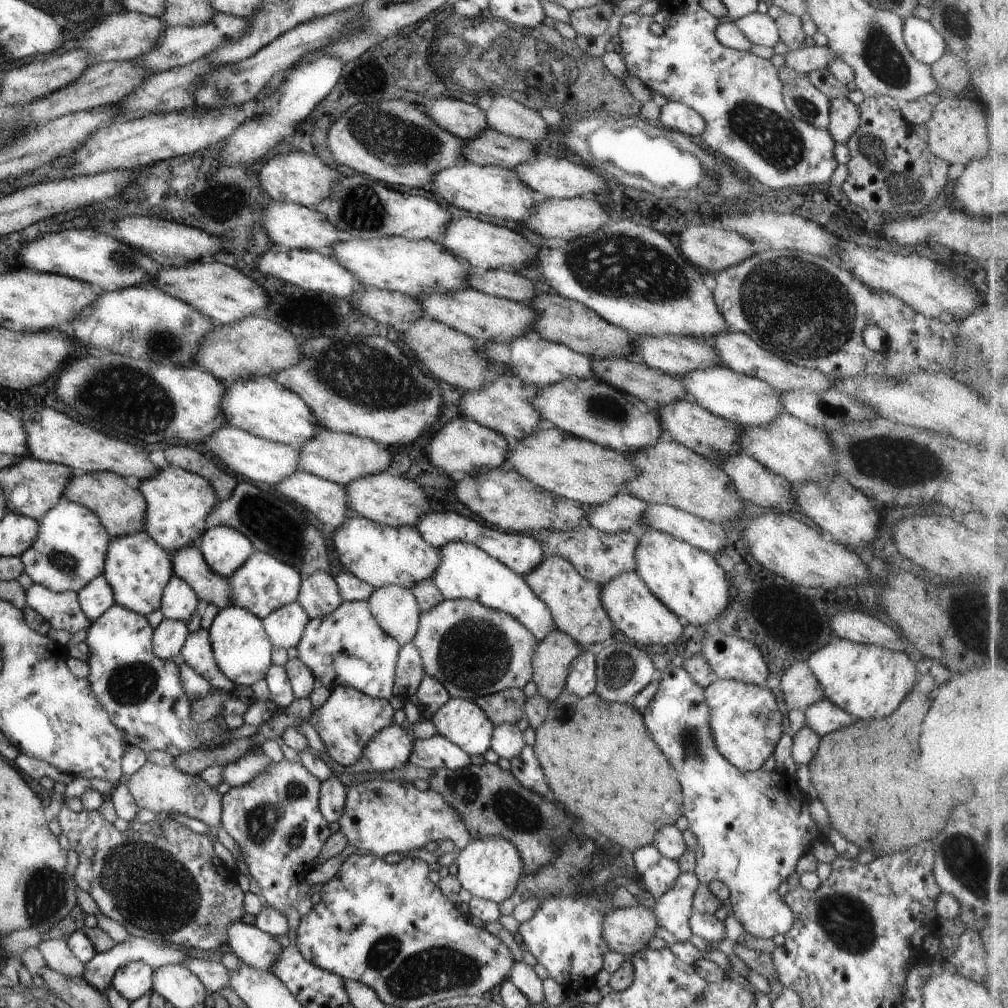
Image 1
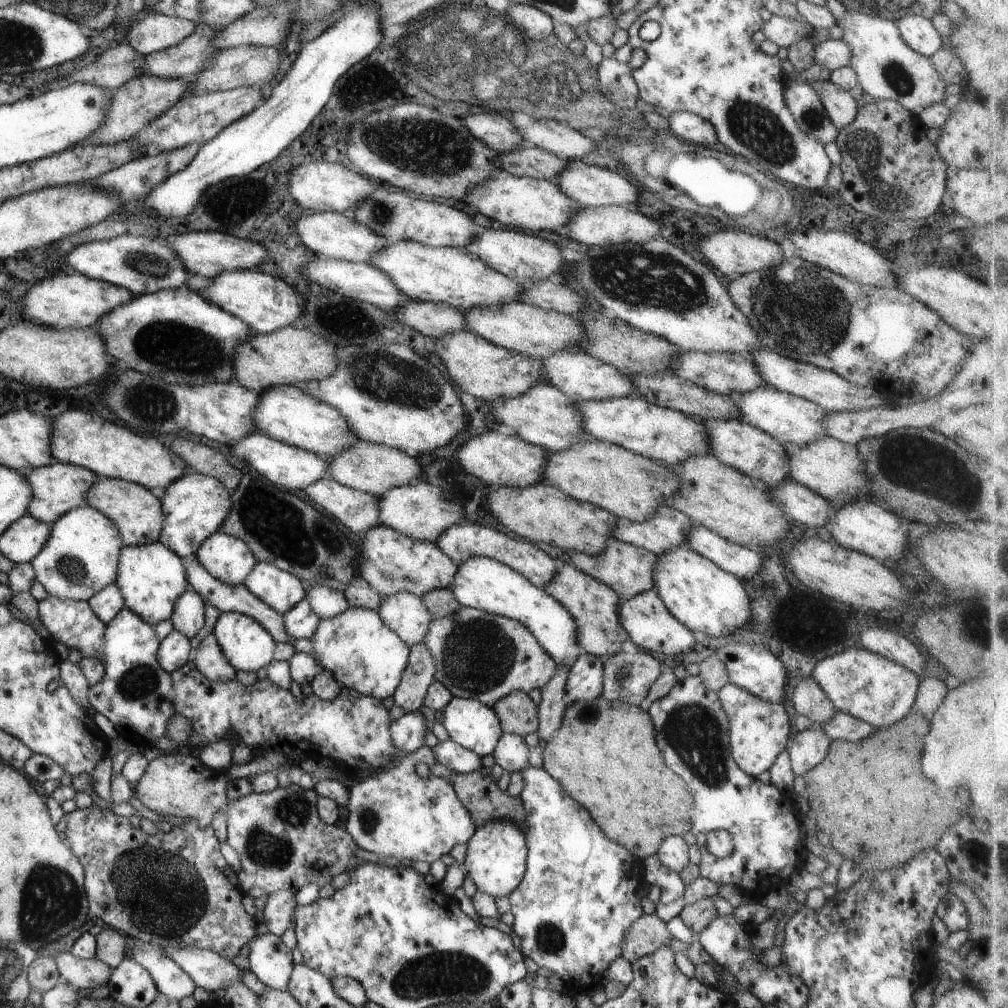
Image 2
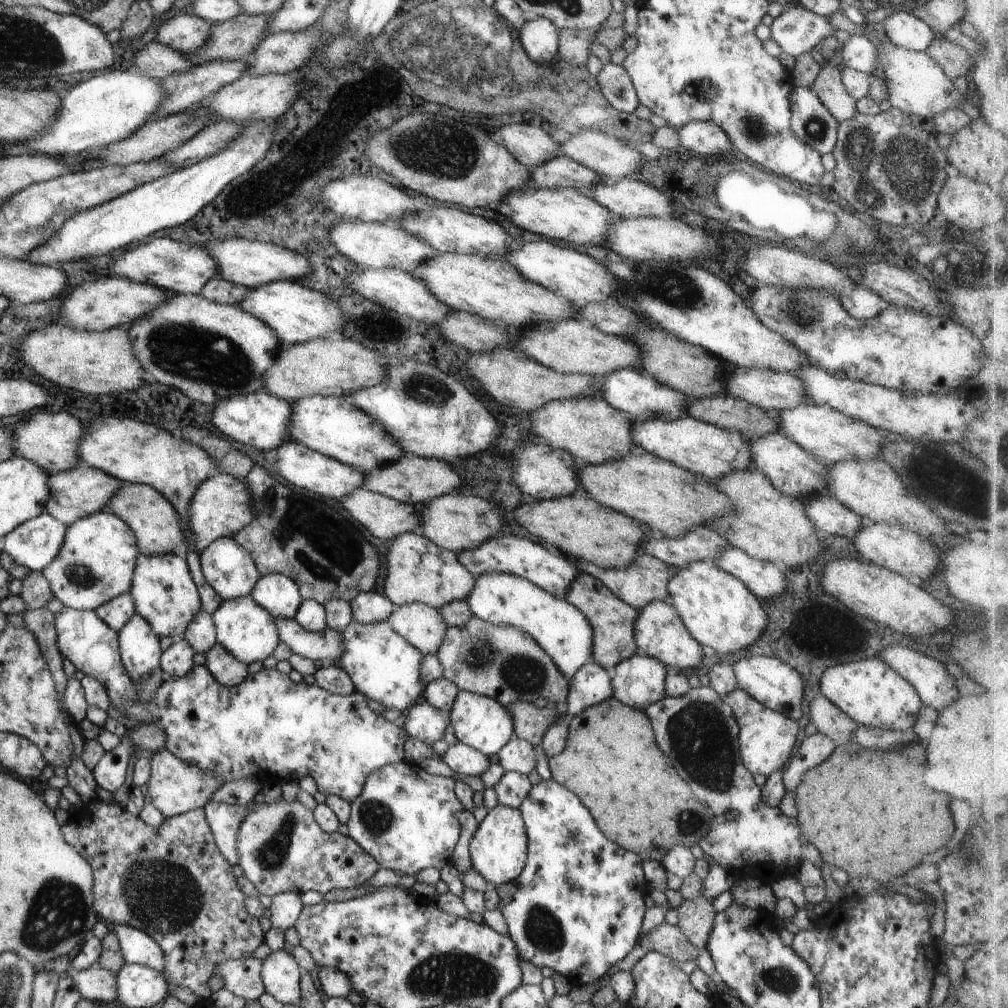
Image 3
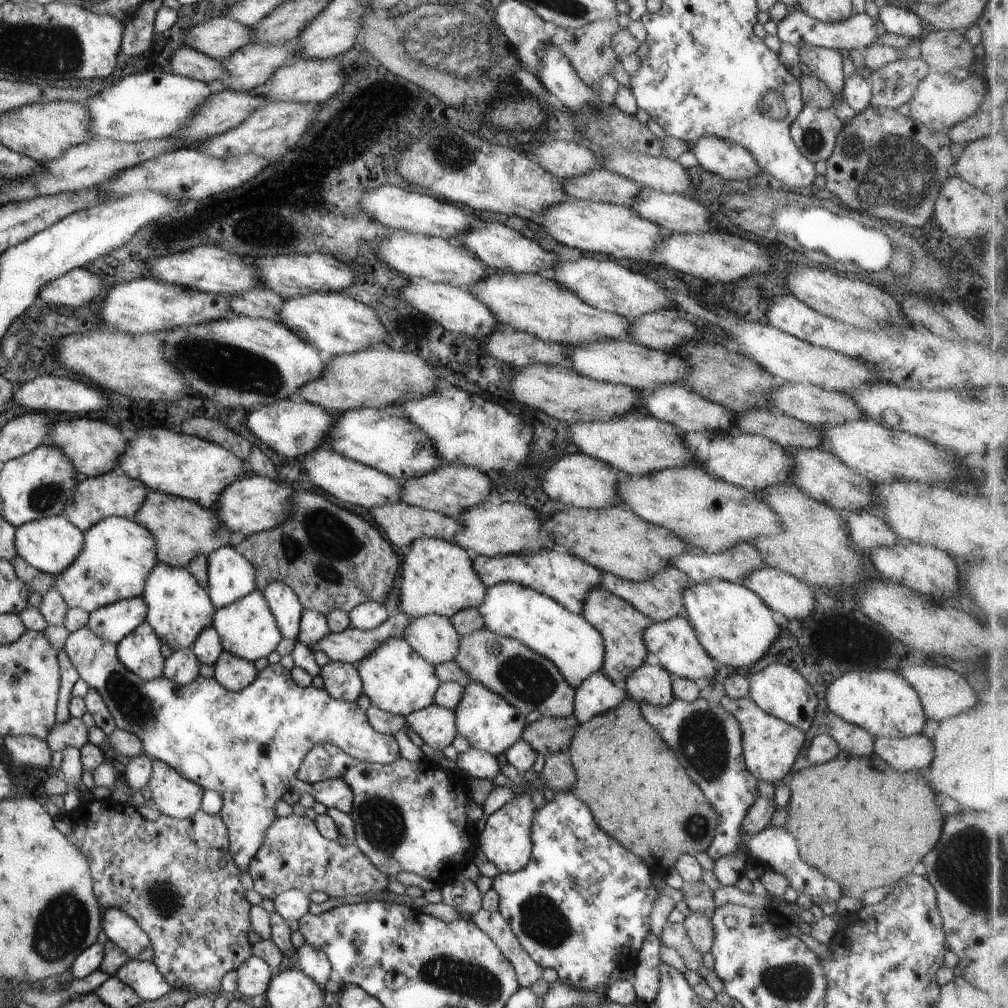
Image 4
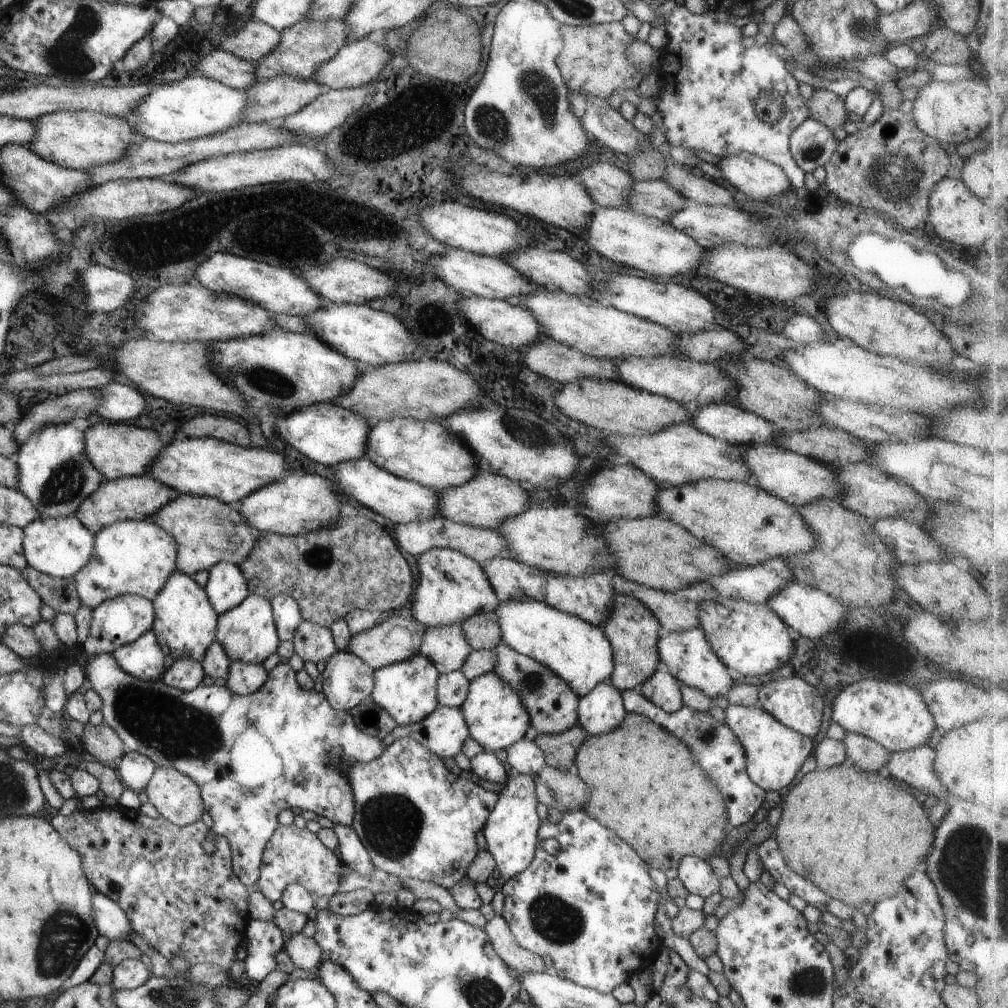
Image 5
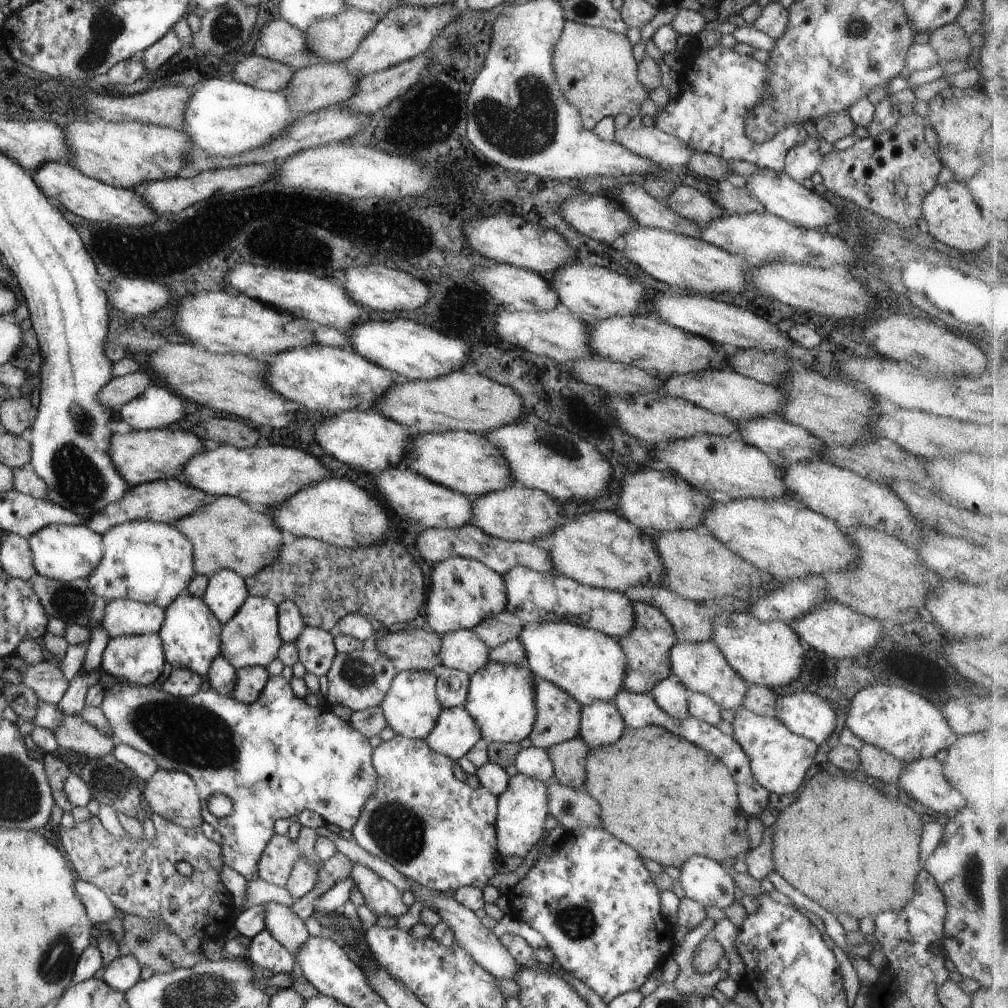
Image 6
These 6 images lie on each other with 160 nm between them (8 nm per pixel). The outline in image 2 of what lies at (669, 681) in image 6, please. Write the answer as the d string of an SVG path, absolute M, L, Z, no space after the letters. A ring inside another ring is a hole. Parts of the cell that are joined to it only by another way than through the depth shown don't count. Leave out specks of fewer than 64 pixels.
M628 640L623 644L623 649L605 662L603 670L603 693L602 697L611 702L620 701L631 705L643 706L647 700L648 689L663 673L664 667L648 651L636 647Z

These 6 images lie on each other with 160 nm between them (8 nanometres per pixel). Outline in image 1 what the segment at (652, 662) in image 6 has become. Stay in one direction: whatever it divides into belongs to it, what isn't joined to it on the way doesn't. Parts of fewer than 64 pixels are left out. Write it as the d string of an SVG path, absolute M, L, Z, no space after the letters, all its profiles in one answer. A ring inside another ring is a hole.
M545 555L541 563L524 578L534 594L551 610L556 628L582 647L613 638L618 631L604 610L600 598L601 586L583 577L577 567L564 557Z

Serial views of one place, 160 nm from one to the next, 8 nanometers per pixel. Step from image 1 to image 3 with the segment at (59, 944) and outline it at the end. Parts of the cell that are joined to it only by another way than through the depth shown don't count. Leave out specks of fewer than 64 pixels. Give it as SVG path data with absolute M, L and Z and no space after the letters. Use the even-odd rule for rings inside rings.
M98 963L83 971L70 968L66 976L75 980L83 998L89 998L94 1003L117 1000L117 975L108 969L103 969Z

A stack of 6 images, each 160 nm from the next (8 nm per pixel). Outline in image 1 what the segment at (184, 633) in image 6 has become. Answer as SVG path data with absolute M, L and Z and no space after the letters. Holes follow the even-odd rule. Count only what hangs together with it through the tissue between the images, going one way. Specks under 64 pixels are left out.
M145 530L125 537L118 537L109 544L103 575L112 587L115 602L133 609L148 618L151 612L161 608L165 586L173 578L173 562L169 552L163 549Z

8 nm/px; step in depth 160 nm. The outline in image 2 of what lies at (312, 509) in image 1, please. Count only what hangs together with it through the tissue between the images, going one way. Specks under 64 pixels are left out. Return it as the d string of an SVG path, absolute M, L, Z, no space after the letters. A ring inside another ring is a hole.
M328 477L309 484L299 492L306 492L314 504L322 506L330 512L330 516L342 520L342 524L356 534L384 525L376 495L344 486Z

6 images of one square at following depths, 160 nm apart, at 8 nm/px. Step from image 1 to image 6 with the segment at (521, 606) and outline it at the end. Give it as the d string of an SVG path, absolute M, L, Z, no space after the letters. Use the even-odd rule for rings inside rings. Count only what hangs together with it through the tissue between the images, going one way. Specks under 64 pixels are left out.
M540 621L525 622L518 640L526 649L526 664L533 670L535 676L555 684L574 697L581 706L591 705L594 701L613 701L623 688L627 658L619 640L614 637L564 621Z

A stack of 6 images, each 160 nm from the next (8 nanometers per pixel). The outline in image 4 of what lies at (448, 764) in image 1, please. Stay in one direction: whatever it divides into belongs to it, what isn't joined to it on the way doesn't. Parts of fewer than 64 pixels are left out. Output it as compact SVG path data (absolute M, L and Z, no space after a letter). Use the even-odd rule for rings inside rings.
M468 748L466 752L460 752L456 760L460 772L465 772L475 779L487 779L493 781L501 774L500 764L492 754Z

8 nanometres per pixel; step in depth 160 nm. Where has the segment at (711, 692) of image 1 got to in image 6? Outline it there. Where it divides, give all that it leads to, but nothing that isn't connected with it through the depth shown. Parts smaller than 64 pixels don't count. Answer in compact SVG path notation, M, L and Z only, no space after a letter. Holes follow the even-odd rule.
M744 707L734 712L733 739L748 755L754 778L770 793L776 792L779 796L794 794L802 786L806 772L814 764L814 756L819 746L806 737L790 732L776 716L760 716Z

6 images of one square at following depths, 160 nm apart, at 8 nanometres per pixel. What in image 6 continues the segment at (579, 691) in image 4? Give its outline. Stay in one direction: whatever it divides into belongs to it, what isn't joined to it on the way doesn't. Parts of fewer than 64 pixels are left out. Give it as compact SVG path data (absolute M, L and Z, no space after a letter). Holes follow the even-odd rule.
M613 701L581 706L579 736L590 749L613 745L622 738L626 727Z

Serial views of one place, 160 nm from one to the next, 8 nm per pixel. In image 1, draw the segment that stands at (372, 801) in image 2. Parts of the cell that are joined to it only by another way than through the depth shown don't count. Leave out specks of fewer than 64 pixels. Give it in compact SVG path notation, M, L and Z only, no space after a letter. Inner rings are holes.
M406 778L354 784L346 793L339 822L340 831L346 835L348 845L383 858L394 852L418 850L428 842L450 841L463 849L474 839L459 812L438 791L432 787L419 790Z

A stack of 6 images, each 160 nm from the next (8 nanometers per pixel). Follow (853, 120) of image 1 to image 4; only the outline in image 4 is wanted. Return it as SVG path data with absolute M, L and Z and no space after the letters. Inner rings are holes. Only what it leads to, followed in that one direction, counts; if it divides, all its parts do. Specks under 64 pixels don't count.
M804 45L799 48L798 56L808 66L811 74L818 77L830 88L835 96L835 105L841 102L836 96L841 93L845 79L842 73L843 58L839 50Z

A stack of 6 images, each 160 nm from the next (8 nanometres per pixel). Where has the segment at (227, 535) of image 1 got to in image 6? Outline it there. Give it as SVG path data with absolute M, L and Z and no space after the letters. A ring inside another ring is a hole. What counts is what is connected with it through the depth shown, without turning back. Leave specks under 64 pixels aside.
M222 569L209 577L201 599L210 612L222 624L226 624L244 604L248 595L245 578L234 571Z

